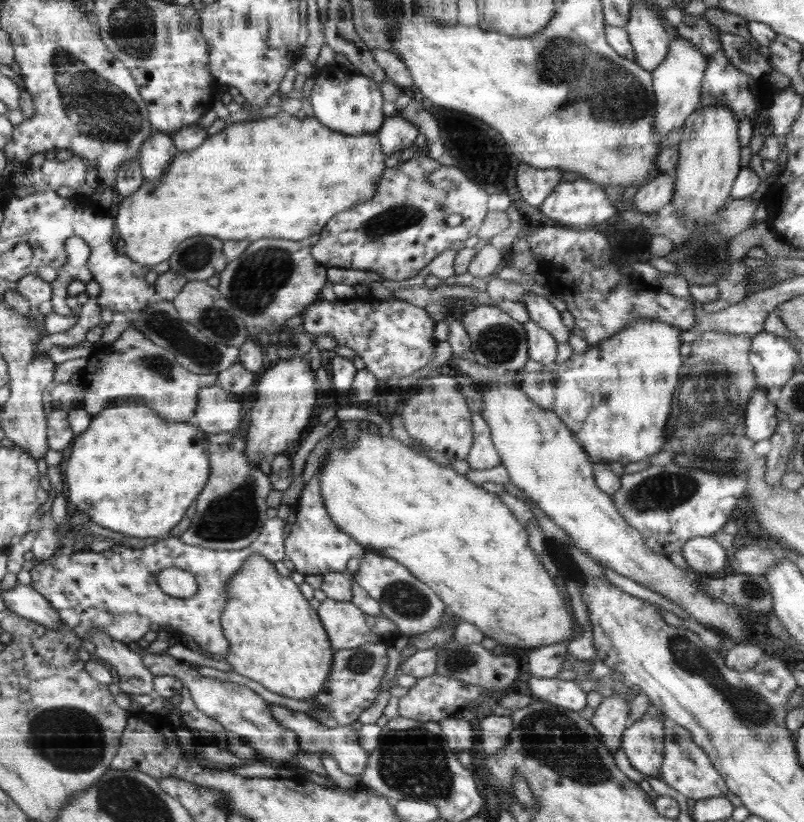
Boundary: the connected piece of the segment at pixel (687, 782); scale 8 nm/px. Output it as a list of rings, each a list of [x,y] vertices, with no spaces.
[[[648,706],[646,715],[662,719],[662,724],[664,725],[664,752],[660,772],[662,780],[674,790],[678,790],[680,794],[684,794],[687,798],[693,798],[696,801],[726,796],[729,788],[726,786],[725,780],[710,762],[707,752],[704,752],[697,744],[694,744],[691,732],[670,720],[655,706]]]

